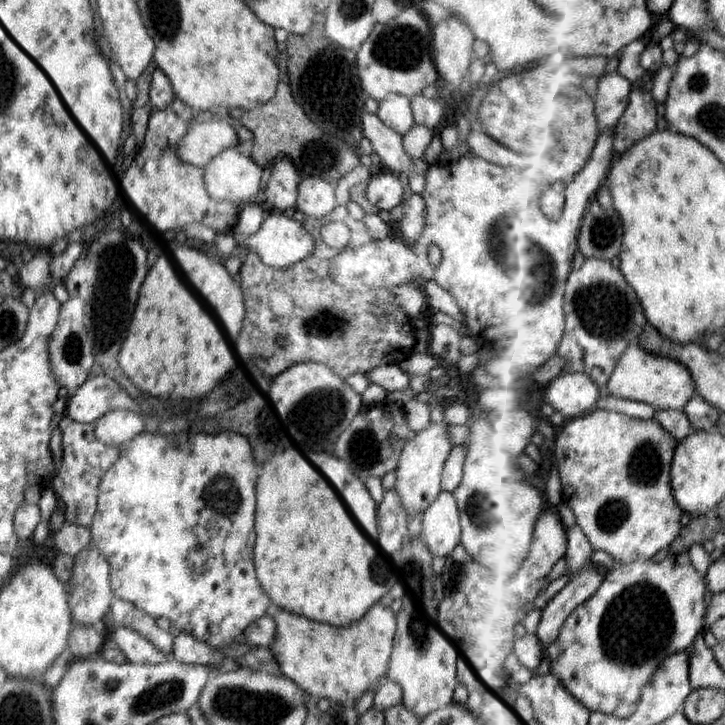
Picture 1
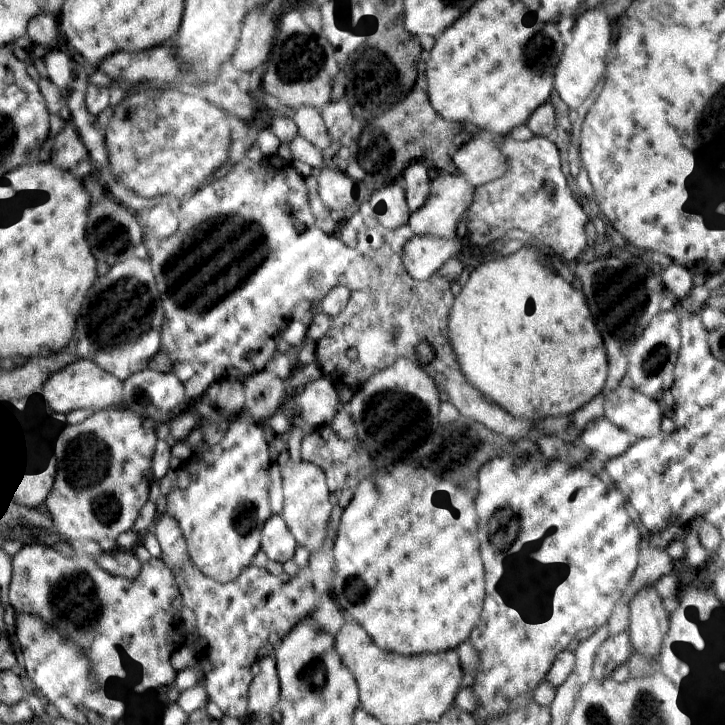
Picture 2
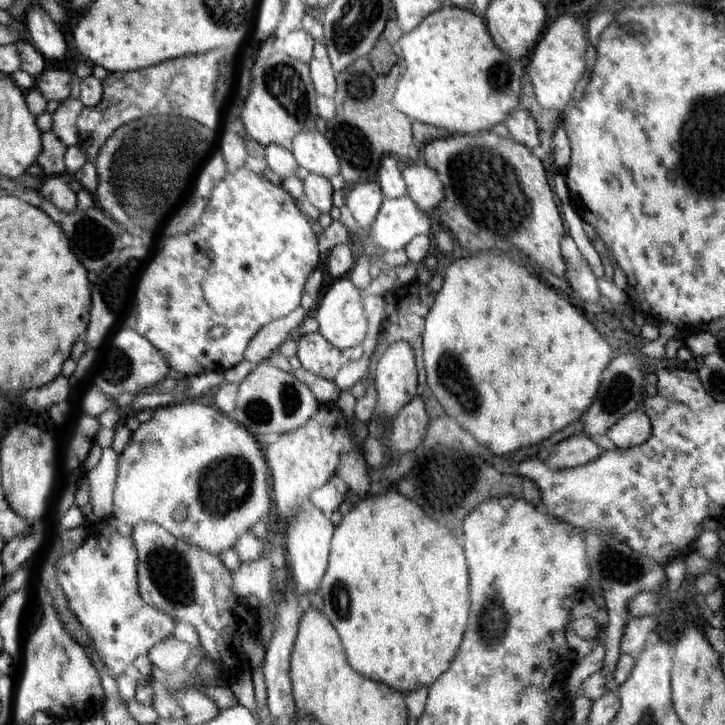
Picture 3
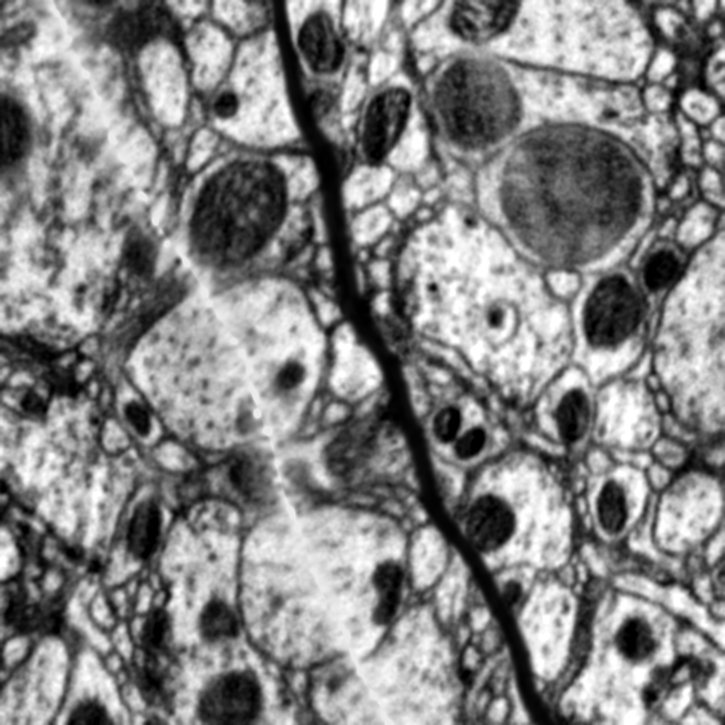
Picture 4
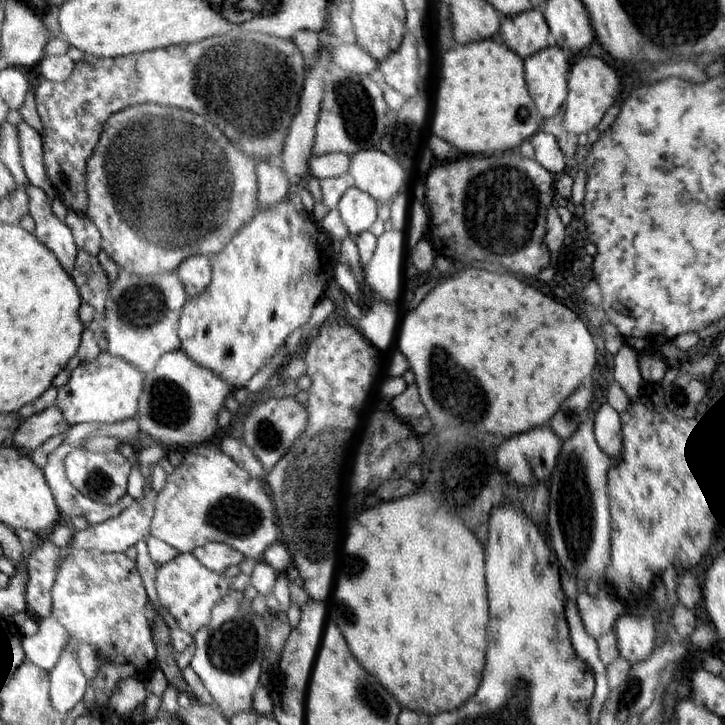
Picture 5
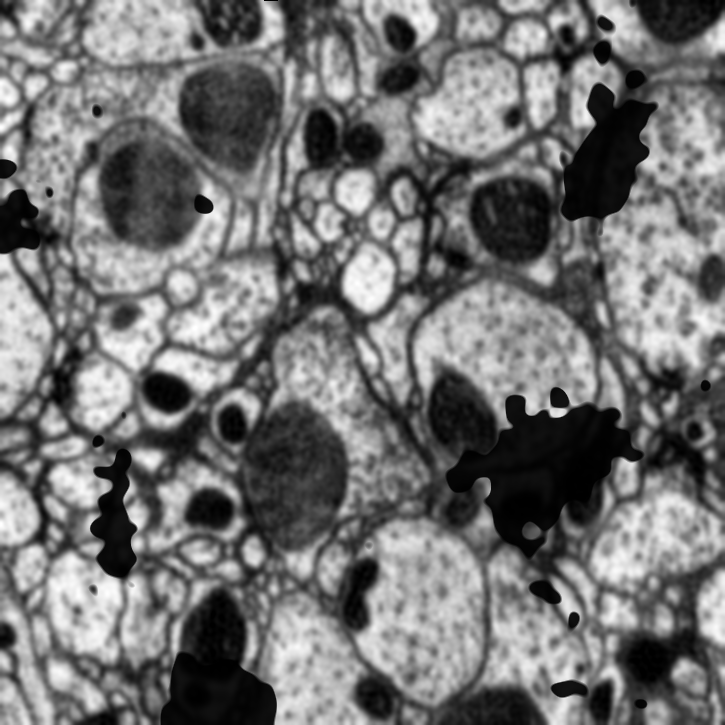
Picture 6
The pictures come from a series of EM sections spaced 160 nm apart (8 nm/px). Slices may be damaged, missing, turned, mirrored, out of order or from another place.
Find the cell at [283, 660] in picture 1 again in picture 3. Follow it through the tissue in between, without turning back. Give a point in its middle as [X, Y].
[366, 716]

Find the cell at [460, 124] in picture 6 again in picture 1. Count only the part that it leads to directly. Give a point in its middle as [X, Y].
[208, 47]

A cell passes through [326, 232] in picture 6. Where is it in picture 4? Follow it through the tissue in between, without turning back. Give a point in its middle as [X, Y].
[370, 226]

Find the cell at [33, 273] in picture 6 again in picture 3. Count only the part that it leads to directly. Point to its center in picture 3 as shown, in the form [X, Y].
[56, 191]

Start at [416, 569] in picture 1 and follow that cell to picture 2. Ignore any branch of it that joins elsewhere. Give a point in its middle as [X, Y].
[319, 694]

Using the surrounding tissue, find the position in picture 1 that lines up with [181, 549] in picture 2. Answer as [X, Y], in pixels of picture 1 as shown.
[536, 564]

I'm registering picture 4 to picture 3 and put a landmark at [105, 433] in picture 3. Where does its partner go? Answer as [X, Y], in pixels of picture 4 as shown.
[574, 484]

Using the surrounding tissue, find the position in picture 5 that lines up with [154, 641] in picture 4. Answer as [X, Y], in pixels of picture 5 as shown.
[583, 686]

